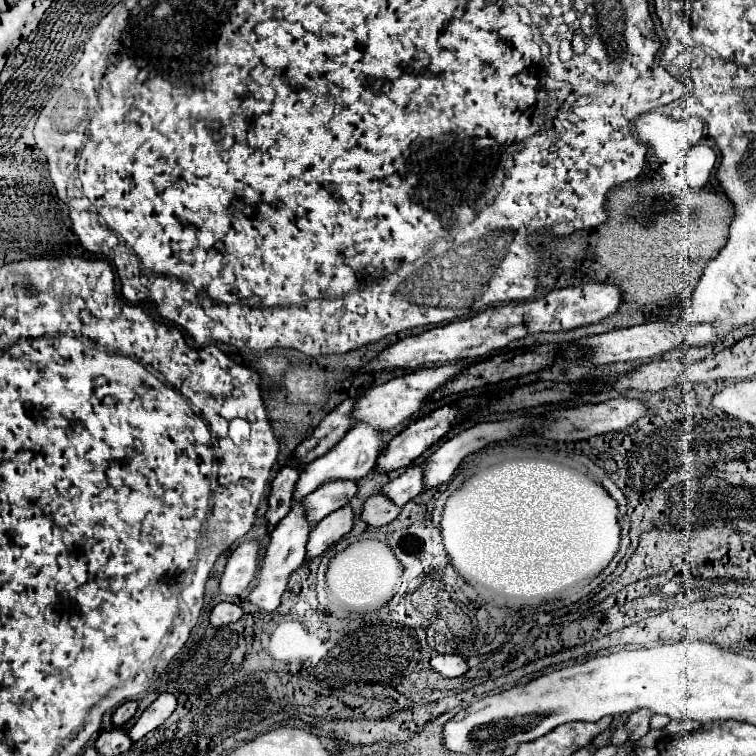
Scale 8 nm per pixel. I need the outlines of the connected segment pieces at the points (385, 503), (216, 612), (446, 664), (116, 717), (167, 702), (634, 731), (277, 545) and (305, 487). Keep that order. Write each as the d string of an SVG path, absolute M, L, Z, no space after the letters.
M377 493L365 501L361 517L371 527L381 527L381 525L391 523L401 511L403 511L403 507L397 507L391 499L385 499L381 493Z
M223 601L219 605L215 605L215 609L211 611L211 625L229 625L233 621L239 621L243 617L243 609L237 605L237 603L229 603L229 601Z
M437 655L431 659L431 669L441 673L443 677L459 677L467 671L467 663L459 655Z
M127 701L123 703L115 713L113 713L113 723L119 727L119 725L125 725L137 711L137 701Z
M161 693L145 711L143 715L137 719L137 723L129 729L129 737L133 741L139 741L141 737L145 737L149 731L157 729L159 725L165 723L165 719L175 711L177 707L177 699L171 693Z
M639 709L639 711L631 713L631 715L625 719L627 727L631 729L631 739L639 739L639 737L643 737L643 735L649 731L649 721L651 721L651 717L653 717L653 711L649 711L649 709Z
M293 499L291 511L277 523L277 527L271 533L271 543L265 549L265 557L257 575L257 587L251 591L249 601L265 611L275 611L281 603L281 595L285 591L289 575L303 563L305 559L305 547L309 541L309 531L313 531L313 523L307 519L307 509L303 505L303 499Z
M357 423L327 455L315 459L305 467L301 473L293 497L305 497L311 491L315 491L321 483L325 481L335 481L335 479L361 479L365 477L373 467L377 457L383 451L383 431L377 431L375 427L369 427L369 423Z

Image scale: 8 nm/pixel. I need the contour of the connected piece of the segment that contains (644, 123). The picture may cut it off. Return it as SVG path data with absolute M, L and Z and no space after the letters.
M651 111L635 121L635 133L641 143L653 147L659 159L667 159L695 147L703 139L703 121L697 117L675 121Z

